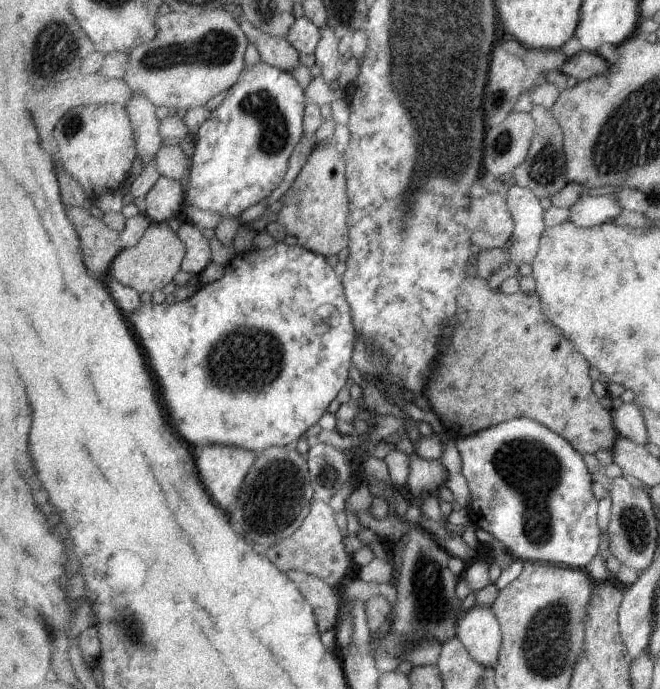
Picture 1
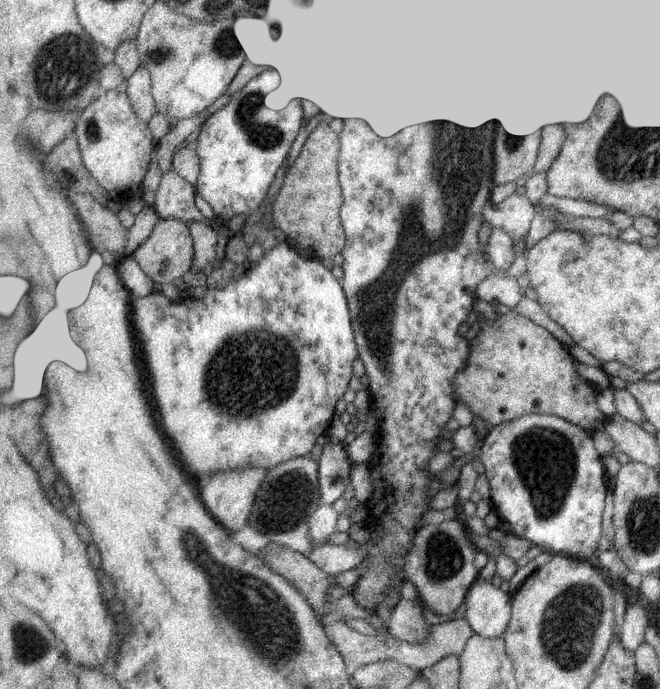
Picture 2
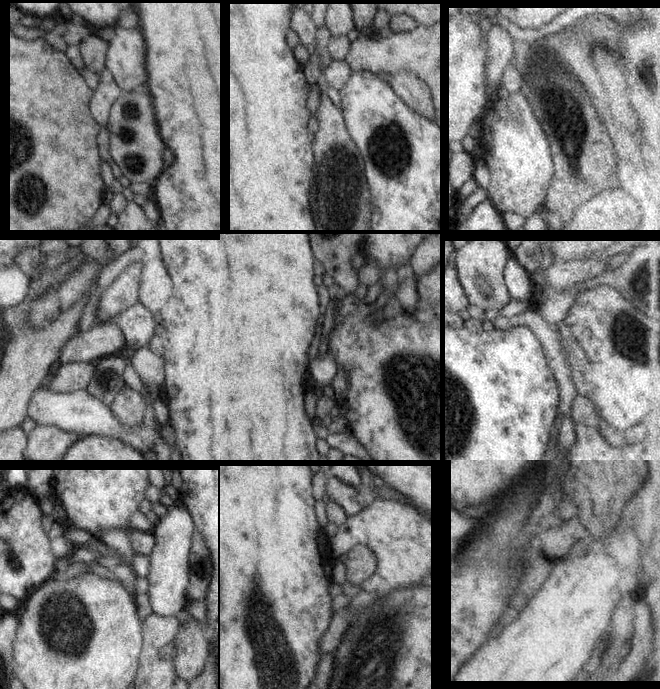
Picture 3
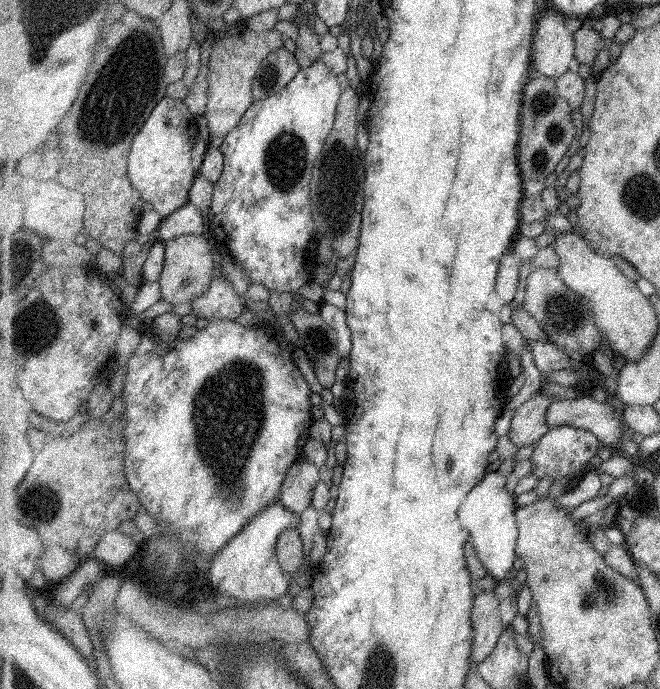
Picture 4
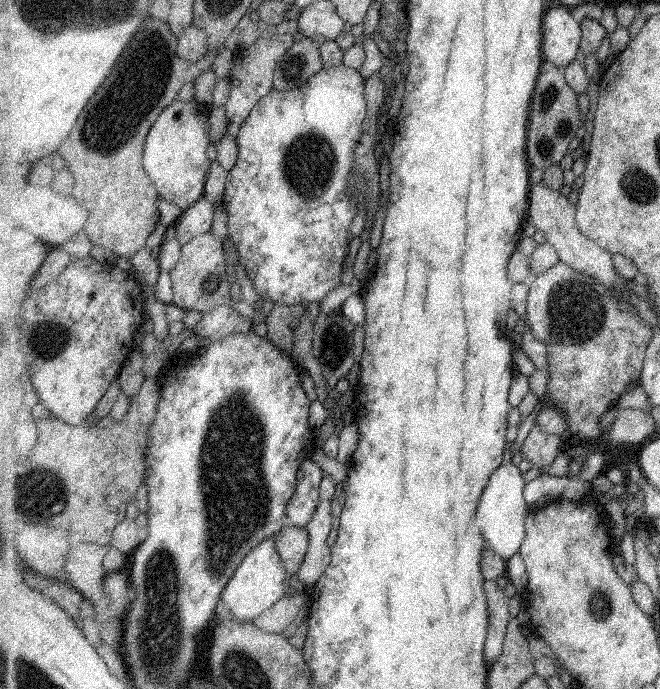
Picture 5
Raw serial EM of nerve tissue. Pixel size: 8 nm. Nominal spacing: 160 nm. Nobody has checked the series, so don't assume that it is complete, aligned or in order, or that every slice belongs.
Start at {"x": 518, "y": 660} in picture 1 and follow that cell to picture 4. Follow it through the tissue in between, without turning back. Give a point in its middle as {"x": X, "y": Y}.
{"x": 598, "y": 626}

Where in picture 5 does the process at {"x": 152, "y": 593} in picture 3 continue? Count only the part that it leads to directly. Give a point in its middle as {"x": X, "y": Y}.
{"x": 502, "y": 516}

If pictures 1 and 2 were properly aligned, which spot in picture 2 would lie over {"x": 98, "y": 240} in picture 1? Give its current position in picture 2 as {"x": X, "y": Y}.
{"x": 109, "y": 235}

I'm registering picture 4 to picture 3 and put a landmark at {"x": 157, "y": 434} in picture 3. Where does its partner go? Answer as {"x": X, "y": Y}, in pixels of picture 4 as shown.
{"x": 498, "y": 426}

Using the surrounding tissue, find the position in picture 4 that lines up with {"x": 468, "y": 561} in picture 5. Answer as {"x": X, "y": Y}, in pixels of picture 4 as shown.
{"x": 467, "y": 558}

